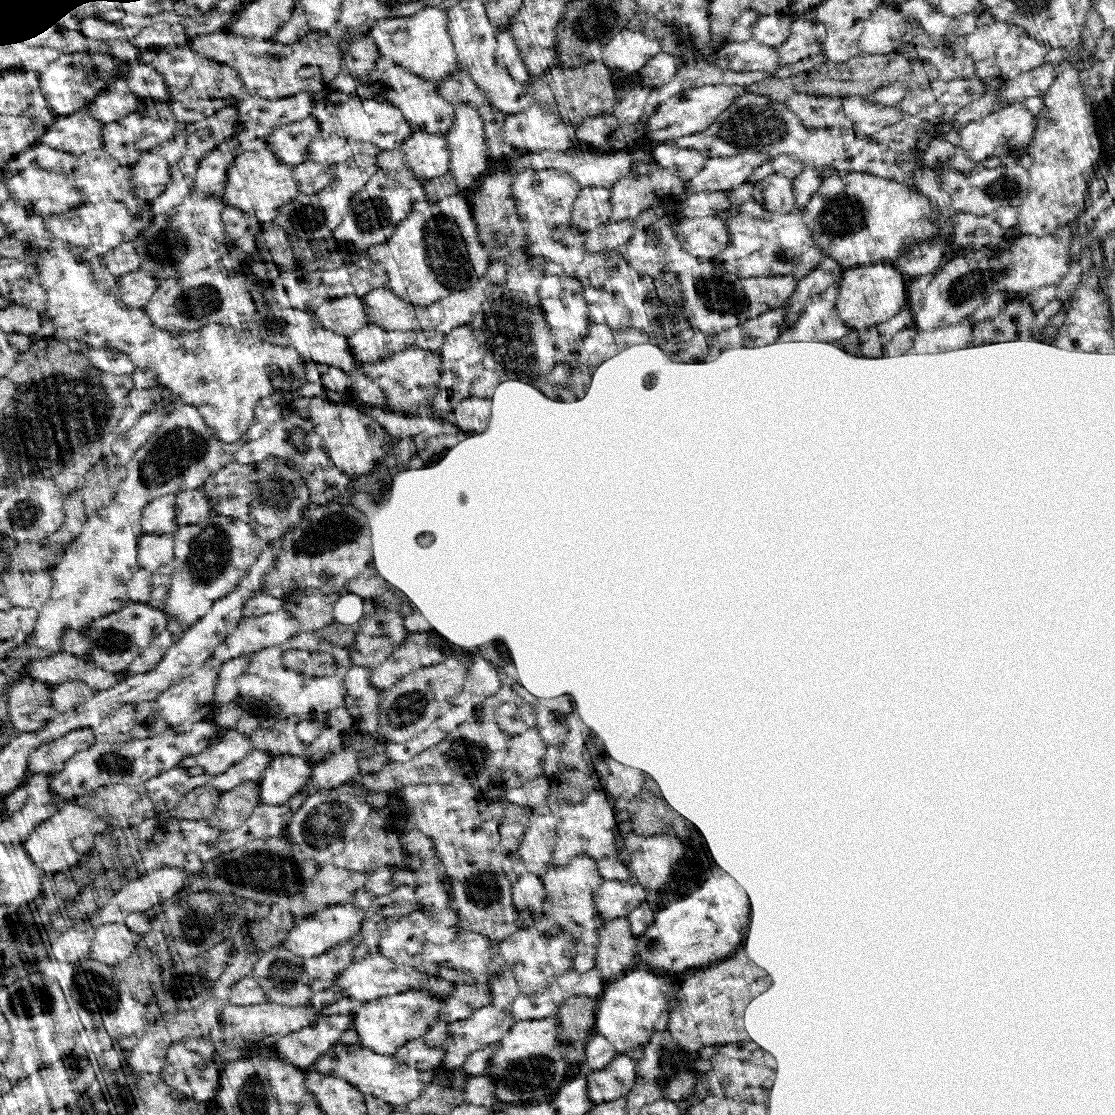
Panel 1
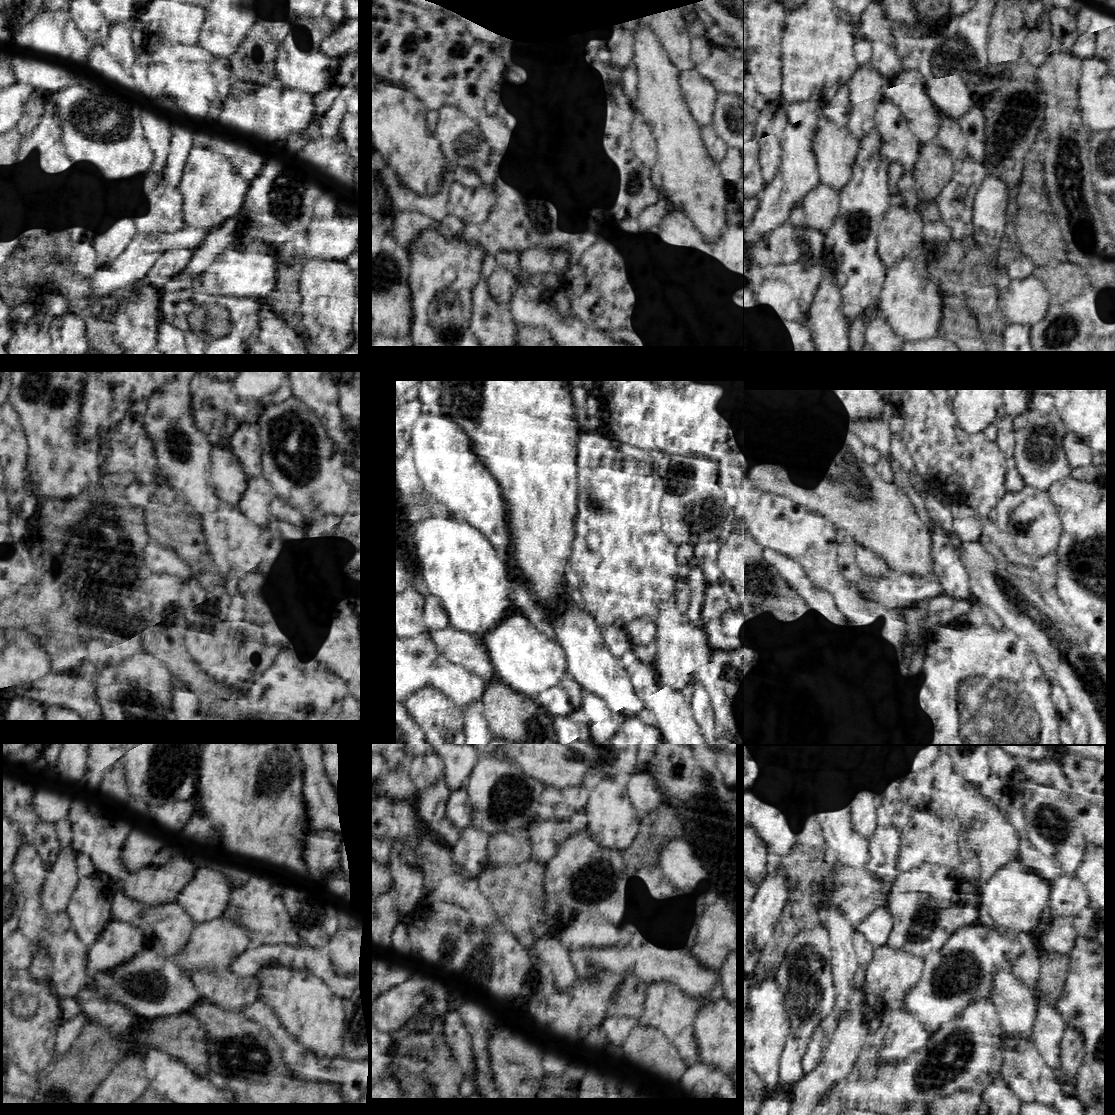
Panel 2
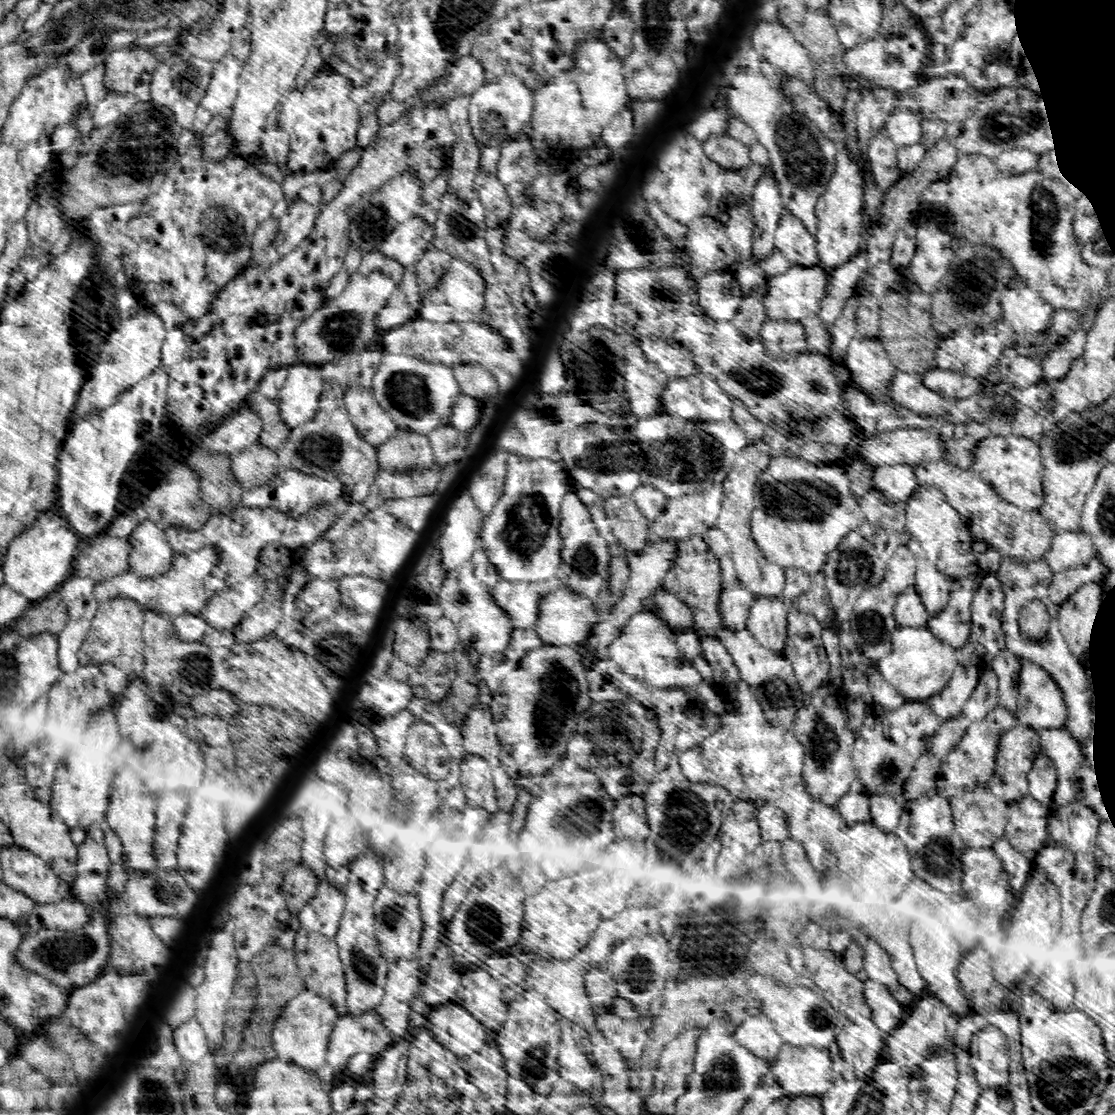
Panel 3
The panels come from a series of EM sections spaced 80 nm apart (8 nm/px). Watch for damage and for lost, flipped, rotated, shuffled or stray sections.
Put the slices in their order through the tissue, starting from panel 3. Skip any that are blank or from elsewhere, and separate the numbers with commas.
3, 1, 2

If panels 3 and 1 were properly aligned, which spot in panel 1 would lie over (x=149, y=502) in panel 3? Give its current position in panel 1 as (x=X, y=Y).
(x=655, y=883)

